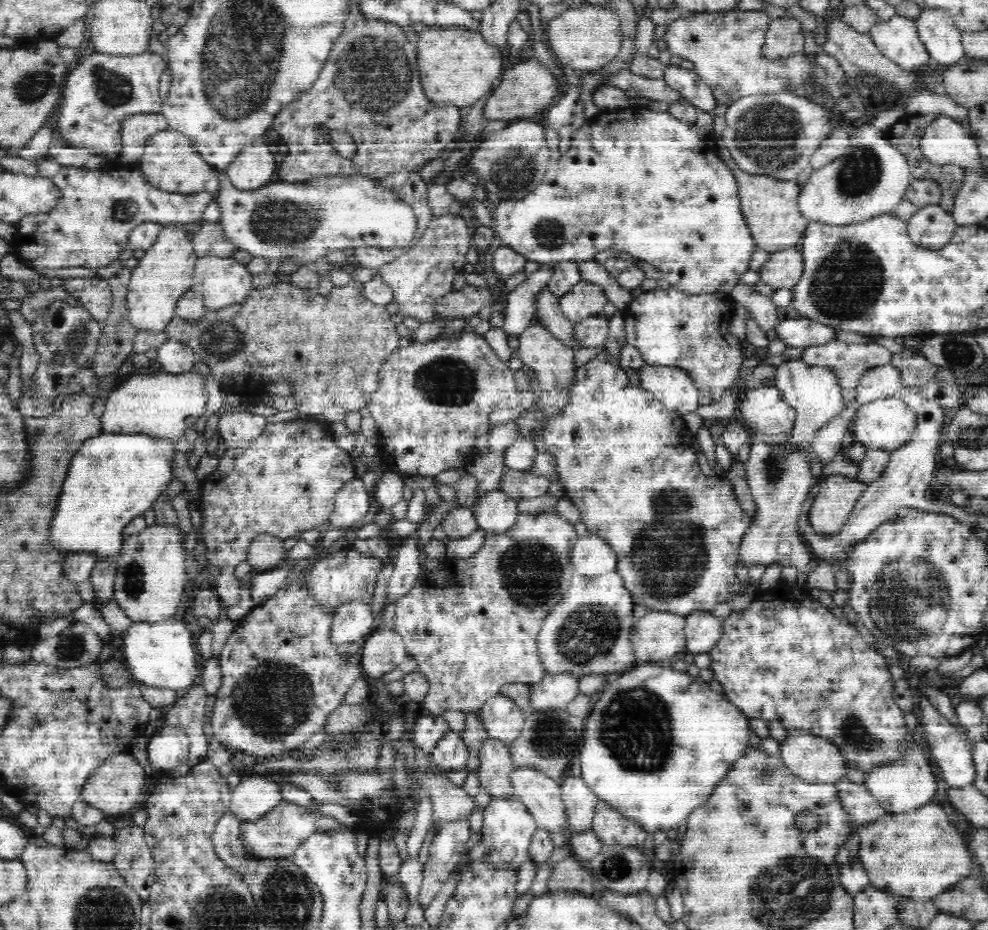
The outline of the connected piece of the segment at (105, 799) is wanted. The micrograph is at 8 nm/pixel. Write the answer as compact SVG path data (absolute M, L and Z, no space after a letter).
M118 752L111 754L88 778L85 783L82 799L88 804L104 811L111 816L119 816L132 810L143 809L146 800L144 785L146 782L146 772L136 758L130 753Z

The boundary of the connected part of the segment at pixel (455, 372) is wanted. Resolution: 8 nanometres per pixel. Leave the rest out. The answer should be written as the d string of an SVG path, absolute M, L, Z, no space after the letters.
M473 330L439 335L428 342L412 341L406 348L398 348L388 358L380 372L380 387L370 397L367 409L379 426L378 443L385 457L393 458L396 470L406 476L433 477L443 470L454 468L463 471L464 458L480 437L491 428L489 414L494 410L515 408L528 413L533 404L533 391L518 388L510 363L502 362L490 348L484 335Z

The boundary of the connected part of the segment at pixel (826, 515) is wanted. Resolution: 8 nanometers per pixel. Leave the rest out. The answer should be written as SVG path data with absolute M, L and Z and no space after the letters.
M841 474L825 478L808 512L814 533L824 539L835 537L846 524L864 488L865 484Z

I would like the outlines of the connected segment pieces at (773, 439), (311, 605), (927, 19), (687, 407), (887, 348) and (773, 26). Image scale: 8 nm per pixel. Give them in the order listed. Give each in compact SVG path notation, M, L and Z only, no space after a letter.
M775 386L748 389L737 414L750 431L752 443L782 446L792 438L797 412L780 399Z
M293 579L291 581L291 584L286 585L282 589L279 589L276 593L272 594L268 600L265 600L264 602L255 605L250 613L246 614L244 617L241 618L241 620L235 620L235 629L232 631L232 633L229 635L225 645L223 646L223 649L221 650L221 656L219 658L219 666L220 666L220 673L221 673L221 684L220 688L216 692L216 701L214 703L214 706L212 708L212 718L210 718L210 726L212 726L212 732L213 736L216 736L218 738L219 742L223 743L226 748L231 751L234 749L239 749L243 751L246 754L249 754L250 756L255 755L258 758L261 757L270 757L274 756L276 754L281 754L284 750L290 750L290 749L296 749L299 747L301 744L306 742L308 738L312 736L312 734L316 734L316 732L320 732L320 728L322 728L326 722L326 718L328 718L328 714L336 708L339 704L342 704L344 701L344 696L346 696L346 692L348 692L348 688L352 686L352 683L359 678L363 673L362 673L362 668L360 666L354 665L352 663L349 663L345 657L345 655L339 654L338 653L338 644L336 644L332 640L332 623L334 622L334 615L336 614L336 609L338 606L332 606L332 608L327 608L319 598L315 597L315 594L312 593L312 588L308 587L308 580L307 586L302 586L302 584L297 584L298 580Z
M926 6L920 10L916 22L920 40L938 63L952 64L966 56L961 39L963 32L948 9Z
M647 365L639 370L641 388L649 390L656 400L659 400L666 408L674 410L681 416L698 410L700 406L701 390L696 386L696 381L688 370L676 366Z
M834 338L831 342L825 344L816 344L802 348L802 354L799 358L801 362L809 366L820 366L828 368L838 378L840 386L843 388L845 400L852 400L855 396L856 388L862 379L862 376L873 367L891 363L891 356L894 353L894 346L890 342L879 340L869 344L848 344L840 342Z
M786 15L783 18L774 18L768 24L765 34L766 58L778 58L778 56L790 56L804 46L804 28L798 18Z

